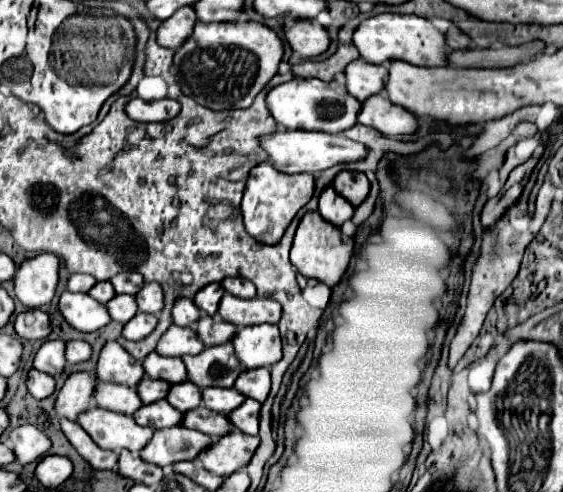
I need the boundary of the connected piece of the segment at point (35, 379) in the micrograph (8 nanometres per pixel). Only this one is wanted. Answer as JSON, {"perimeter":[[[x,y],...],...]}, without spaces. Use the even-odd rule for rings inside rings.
{"perimeter":[[[33,368],[29,372],[29,378],[27,378],[27,388],[29,388],[33,398],[43,400],[43,398],[49,398],[55,392],[55,380],[53,380],[53,376],[49,376],[45,372],[37,372]]]}

